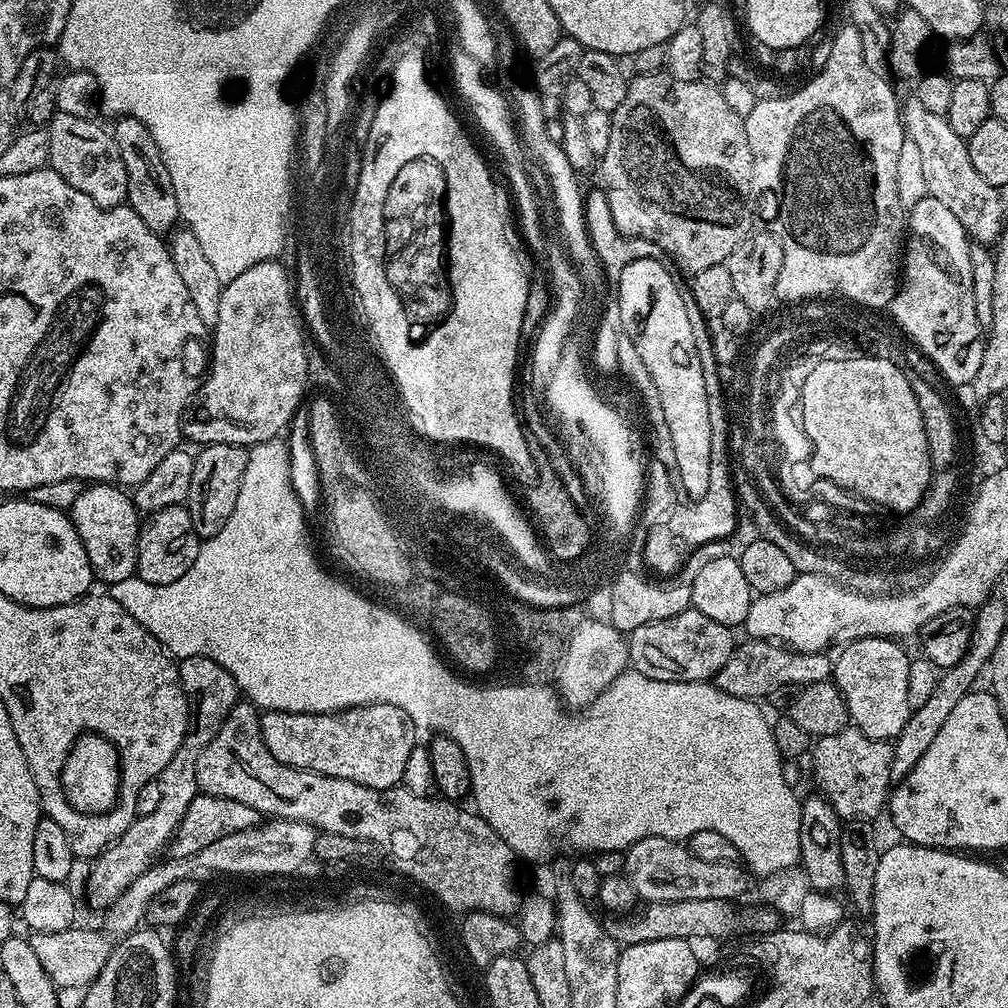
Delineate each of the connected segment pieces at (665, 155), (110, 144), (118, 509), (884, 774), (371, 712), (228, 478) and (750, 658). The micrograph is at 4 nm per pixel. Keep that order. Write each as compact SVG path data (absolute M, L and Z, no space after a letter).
M655 72L645 76L633 75L628 82L626 99L623 100L622 106L618 106L618 110L614 110L611 114L610 146L606 146L606 154L599 161L599 164L600 172L604 175L602 188L608 193L610 214L614 218L617 230L623 236L641 236L644 240L649 240L651 244L657 244L661 253L673 265L676 263L685 274L707 270L709 266L727 264L730 254L734 254L734 250L738 250L740 243L750 235L754 228L752 155L750 154L750 142L746 138L746 130L744 129L744 117L734 114L734 110L730 110L730 105L726 103L726 98L722 98L719 87L700 80L682 82L664 72Z
M56 112L53 120L46 124L50 134L50 158L48 167L52 168L59 176L66 178L74 190L82 190L86 198L94 198L98 206L103 208L121 207L128 199L128 187L126 186L126 165L122 162L122 154L118 154L116 137L111 131L108 132L102 125L96 124L95 119L74 118L74 114Z
M92 482L82 488L70 509L71 522L78 530L78 538L82 538L82 546L86 546L86 558L90 558L92 575L105 586L136 575L142 516L133 497L124 492L127 491L115 484Z
M855 726L844 728L838 734L819 737L815 741L814 747L810 752L812 760L812 772L816 775L816 784L819 795L832 803L832 809L839 814L841 821L844 822L868 822L871 816L876 816L879 812L885 811L893 787L892 779L892 757L894 748L887 740L875 740L866 734L862 734L860 729Z
M363 704L341 712L265 711L260 717L260 729L266 750L270 750L278 762L330 778L346 778L350 782L358 782L358 786L371 788L397 787L404 779L406 758L410 758L410 750L418 744L418 729L408 713L389 704Z
M213 444L195 453L194 478L190 478L190 490L186 507L194 530L207 538L218 534L226 526L226 518L234 514L234 502L238 502L238 490L242 486L242 474L246 470L248 448L238 444Z
M748 638L745 641L745 644L744 641L737 643L736 648L730 654L730 658L726 658L726 666L722 666L722 670L718 670L718 674L714 677L716 687L721 688L726 694L734 694L734 698L759 701L761 699L760 696L770 695L775 688L784 688L787 684L803 686L831 677L833 661L829 657L827 660L827 655L824 652L797 652L771 640L753 640Z

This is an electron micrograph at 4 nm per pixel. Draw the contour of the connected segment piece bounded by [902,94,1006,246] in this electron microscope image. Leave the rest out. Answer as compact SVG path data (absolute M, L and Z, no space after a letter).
M912 94L902 104L902 119L907 139L913 140L918 145L922 171L926 178L926 190L929 196L938 198L962 222L968 231L969 241L987 246L995 245L1000 239L1000 231L1006 226L1004 220L1004 200L1001 189L990 186L974 170L970 162L970 150L965 137L954 134L950 130L947 116L939 116L926 110L922 102Z

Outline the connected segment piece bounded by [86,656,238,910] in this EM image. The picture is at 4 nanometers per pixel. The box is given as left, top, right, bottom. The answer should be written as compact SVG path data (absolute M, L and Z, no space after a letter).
M191 656L180 660L178 667L186 707L190 713L188 733L184 736L182 746L174 750L174 758L166 762L166 766L156 777L158 790L162 794L156 809L151 814L137 816L130 827L113 844L109 844L102 855L91 861L86 900L89 900L97 910L109 908L118 898L118 894L122 894L122 890L126 890L126 886L130 886L130 882L138 878L138 874L142 874L157 863L159 856L156 855L171 845L186 810L190 810L190 802L194 802L194 798L198 795L196 787L198 758L202 750L206 750L210 738L218 734L226 714L230 714L230 710L238 702L238 689L230 670L218 666L218 662L205 656Z

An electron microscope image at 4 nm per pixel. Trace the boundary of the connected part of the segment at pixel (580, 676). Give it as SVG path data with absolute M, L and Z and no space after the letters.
M586 618L578 630L574 630L561 659L566 666L561 669L562 690L559 697L567 707L569 704L569 709L579 710L594 703L612 685L614 678L618 678L629 667L628 642L625 633L619 632L607 619Z

